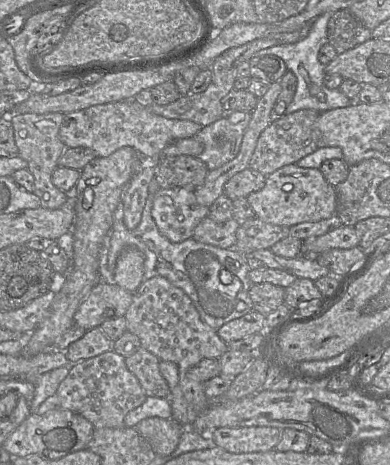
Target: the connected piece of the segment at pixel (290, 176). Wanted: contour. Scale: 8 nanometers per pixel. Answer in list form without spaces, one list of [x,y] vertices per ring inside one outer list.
[[[297,164],[283,166],[266,177],[265,186],[257,192],[249,194],[247,197],[249,204],[252,206],[256,217],[263,222],[277,225],[292,227],[304,222],[318,222],[328,219],[336,214],[337,195],[335,187],[326,181],[320,169],[303,168]]]

